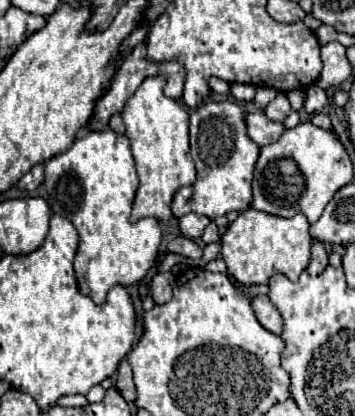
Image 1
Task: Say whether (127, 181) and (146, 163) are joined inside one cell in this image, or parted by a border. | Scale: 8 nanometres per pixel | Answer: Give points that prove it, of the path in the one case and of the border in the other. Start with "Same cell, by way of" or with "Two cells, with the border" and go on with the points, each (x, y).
Two cells, with the border (125, 134), (131, 146), (138, 178), (140, 178), (140, 185), (136, 192), (129, 221), (136, 223), (141, 219), (154, 217), (160, 222)

